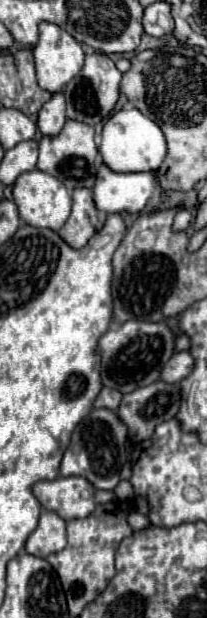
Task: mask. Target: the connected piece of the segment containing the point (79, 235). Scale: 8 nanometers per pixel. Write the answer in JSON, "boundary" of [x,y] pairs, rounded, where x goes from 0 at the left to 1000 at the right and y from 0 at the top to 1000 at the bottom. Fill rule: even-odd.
{"boundary":[[[362,306],[353,341],[324,361],[285,371],[285,383],[304,383],[304,390],[353,403],[391,403],[478,371],[498,371],[498,361],[478,358],[449,312],[430,306]]]}

